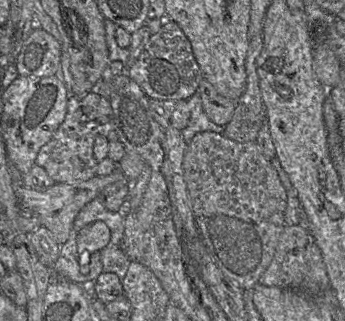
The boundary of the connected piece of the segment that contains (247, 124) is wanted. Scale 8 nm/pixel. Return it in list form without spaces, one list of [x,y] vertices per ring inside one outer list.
[[[263,34],[250,38],[246,58],[246,88],[237,100],[233,116],[225,126],[223,133],[224,137],[236,142],[255,142],[258,132],[267,118],[257,71],[257,60],[262,48]]]

